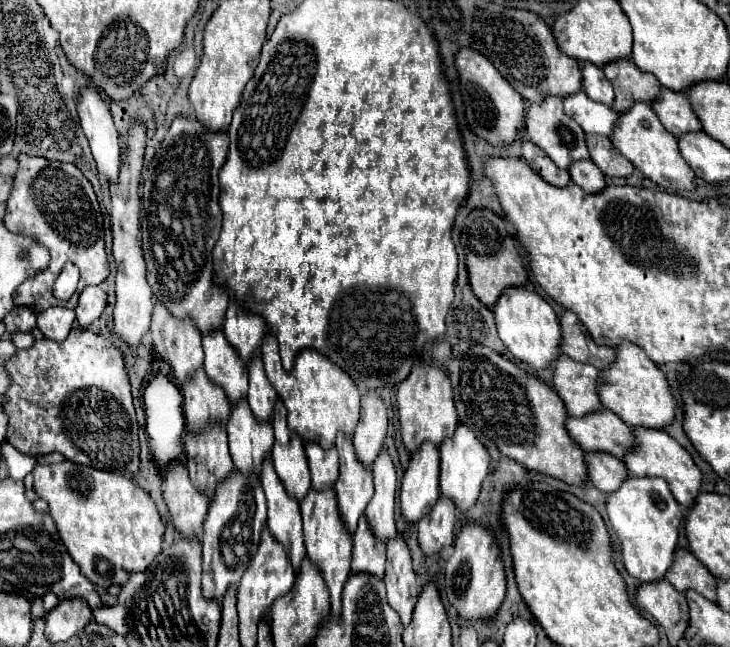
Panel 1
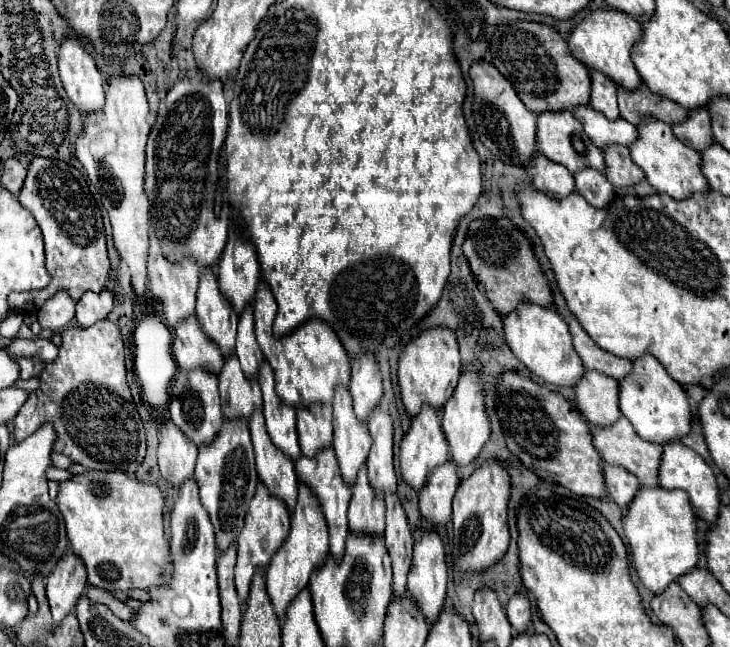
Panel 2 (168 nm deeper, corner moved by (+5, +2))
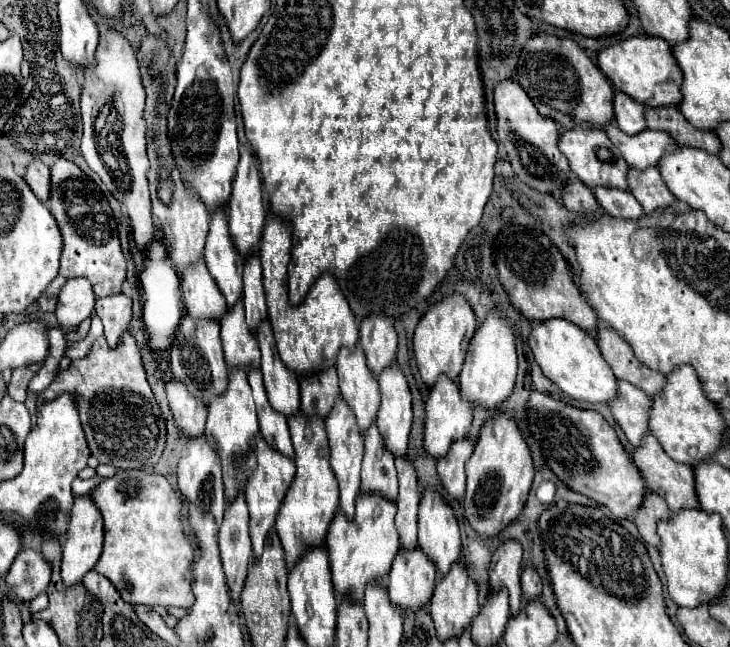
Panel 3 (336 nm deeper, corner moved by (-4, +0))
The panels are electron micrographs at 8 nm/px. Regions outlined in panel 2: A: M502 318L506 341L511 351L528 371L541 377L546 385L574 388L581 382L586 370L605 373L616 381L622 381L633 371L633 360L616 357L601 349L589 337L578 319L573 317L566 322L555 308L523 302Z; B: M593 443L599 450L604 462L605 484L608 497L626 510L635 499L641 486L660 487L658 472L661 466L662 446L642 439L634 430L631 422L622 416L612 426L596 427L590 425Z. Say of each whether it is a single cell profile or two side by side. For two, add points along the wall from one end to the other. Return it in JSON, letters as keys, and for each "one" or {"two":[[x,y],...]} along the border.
{"A":{"two":[[568,322],[572,345],[586,369]]},"B":{"two":[[604,464],[613,464],[625,468],[642,485]]}}

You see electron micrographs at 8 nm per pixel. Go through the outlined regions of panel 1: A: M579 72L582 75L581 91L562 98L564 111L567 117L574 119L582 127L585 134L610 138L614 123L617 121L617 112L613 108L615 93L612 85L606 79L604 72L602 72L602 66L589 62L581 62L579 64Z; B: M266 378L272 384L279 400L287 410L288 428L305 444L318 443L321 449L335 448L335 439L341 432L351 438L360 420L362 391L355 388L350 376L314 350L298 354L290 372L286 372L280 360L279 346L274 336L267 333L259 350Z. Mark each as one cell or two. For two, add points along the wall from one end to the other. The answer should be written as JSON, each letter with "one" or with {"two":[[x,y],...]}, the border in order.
{"A":{"two":[[581,89],[591,100],[612,106]]},"B":"one"}

